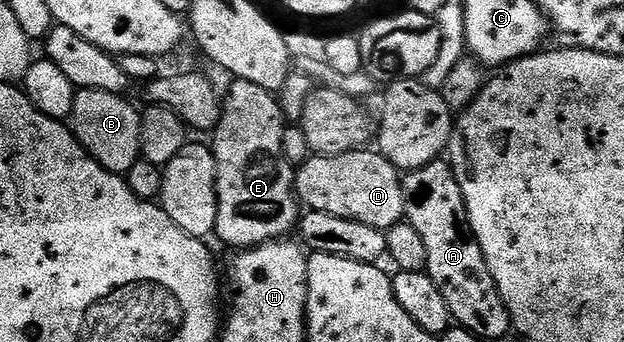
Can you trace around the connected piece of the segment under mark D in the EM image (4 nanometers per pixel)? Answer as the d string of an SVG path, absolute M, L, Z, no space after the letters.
M378 150L346 152L340 156L311 155L305 163L298 165L295 194L304 209L365 222L365 226L384 230L404 223L407 215L403 176Z

